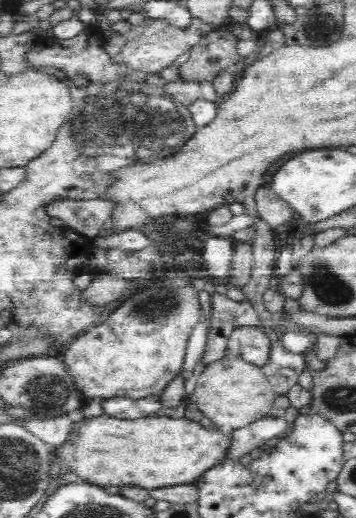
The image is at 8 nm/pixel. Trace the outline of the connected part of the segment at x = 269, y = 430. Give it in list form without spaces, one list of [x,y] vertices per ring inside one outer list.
[[[265,415],[242,428],[233,430],[233,452],[228,456],[237,459],[242,452],[250,452],[262,443],[271,442],[285,434],[290,427],[283,417]]]

